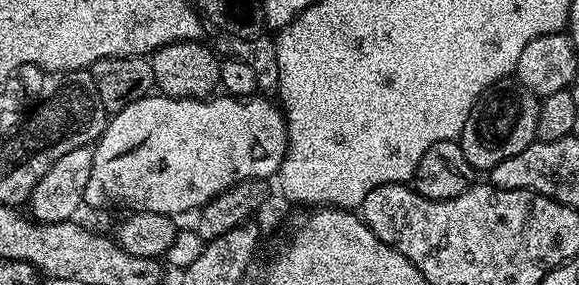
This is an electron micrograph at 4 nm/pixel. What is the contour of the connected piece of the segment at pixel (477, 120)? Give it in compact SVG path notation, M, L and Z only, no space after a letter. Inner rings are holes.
M514 84L511 90L502 89L491 88L481 94L462 129L460 145L464 156L468 156L468 164L476 172L489 172L500 164L500 160L524 152L524 148L535 142L538 136L536 116L539 99L520 84Z

